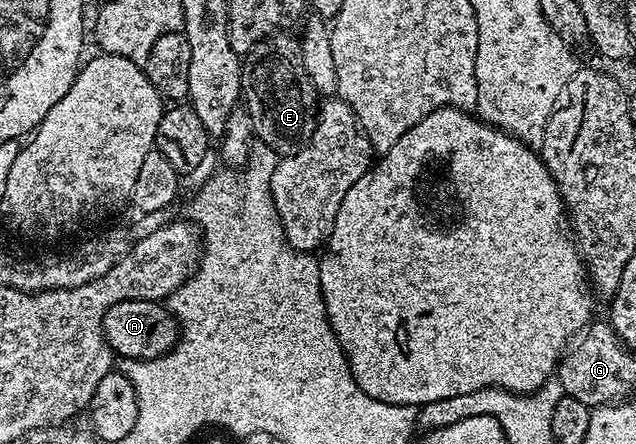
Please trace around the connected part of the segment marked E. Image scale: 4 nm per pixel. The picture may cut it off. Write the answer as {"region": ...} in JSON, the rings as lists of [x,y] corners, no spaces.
{"region":[[[273,34],[262,42],[258,42],[242,60],[240,87],[242,100],[246,105],[248,117],[252,120],[252,131],[259,143],[273,148],[277,157],[294,156],[298,149],[311,138],[316,129],[316,113],[318,111],[318,93],[314,82],[310,82],[310,74],[306,74],[306,66],[302,62],[302,50],[299,39],[294,35],[280,36]]]}

